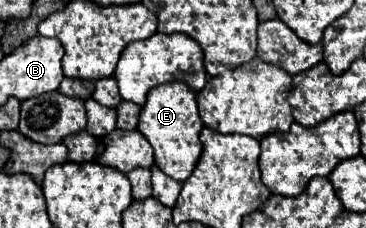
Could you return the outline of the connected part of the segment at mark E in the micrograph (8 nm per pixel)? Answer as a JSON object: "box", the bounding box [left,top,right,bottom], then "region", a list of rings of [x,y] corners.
{"box":[137,80,203,182],"region":[[[179,80],[155,86],[149,92],[137,126],[137,130],[149,140],[149,144],[155,150],[155,164],[177,182],[183,182],[193,172],[197,158],[201,156],[201,140],[199,140],[201,128],[203,122],[197,112],[195,92],[185,82]]]}

